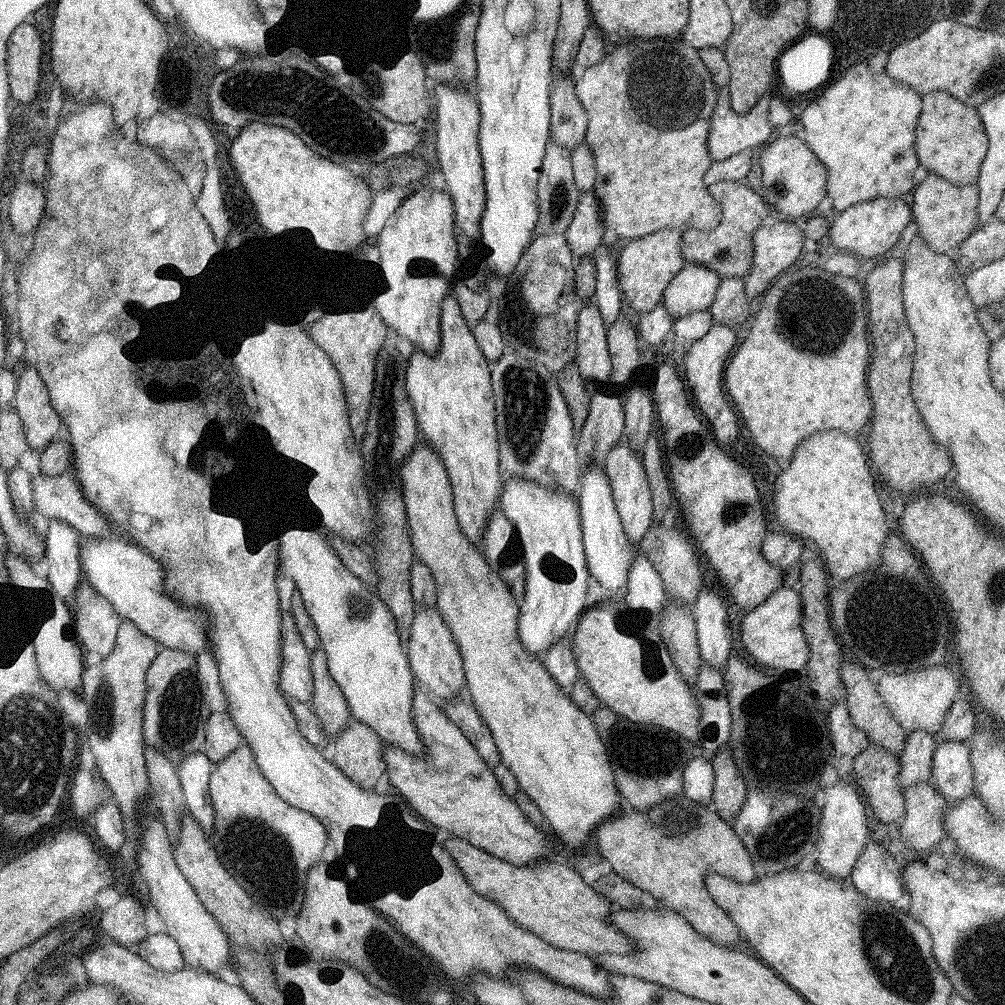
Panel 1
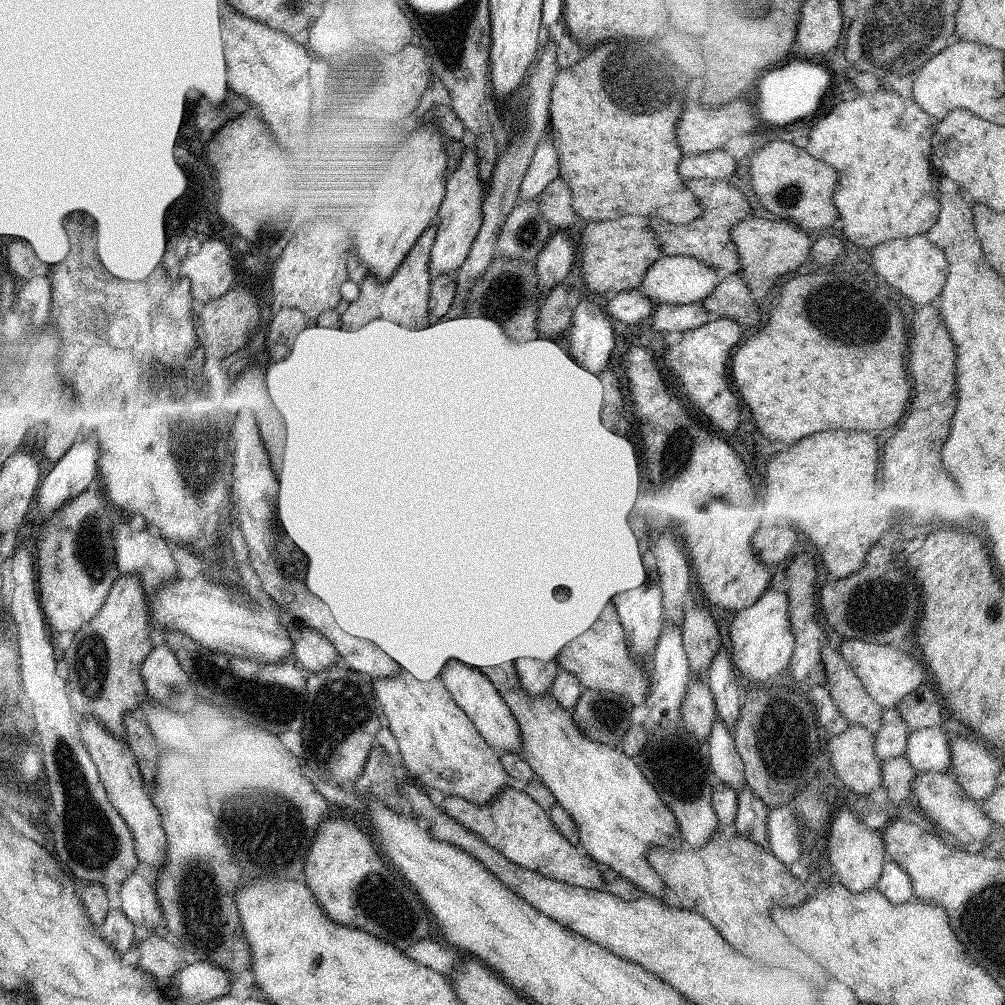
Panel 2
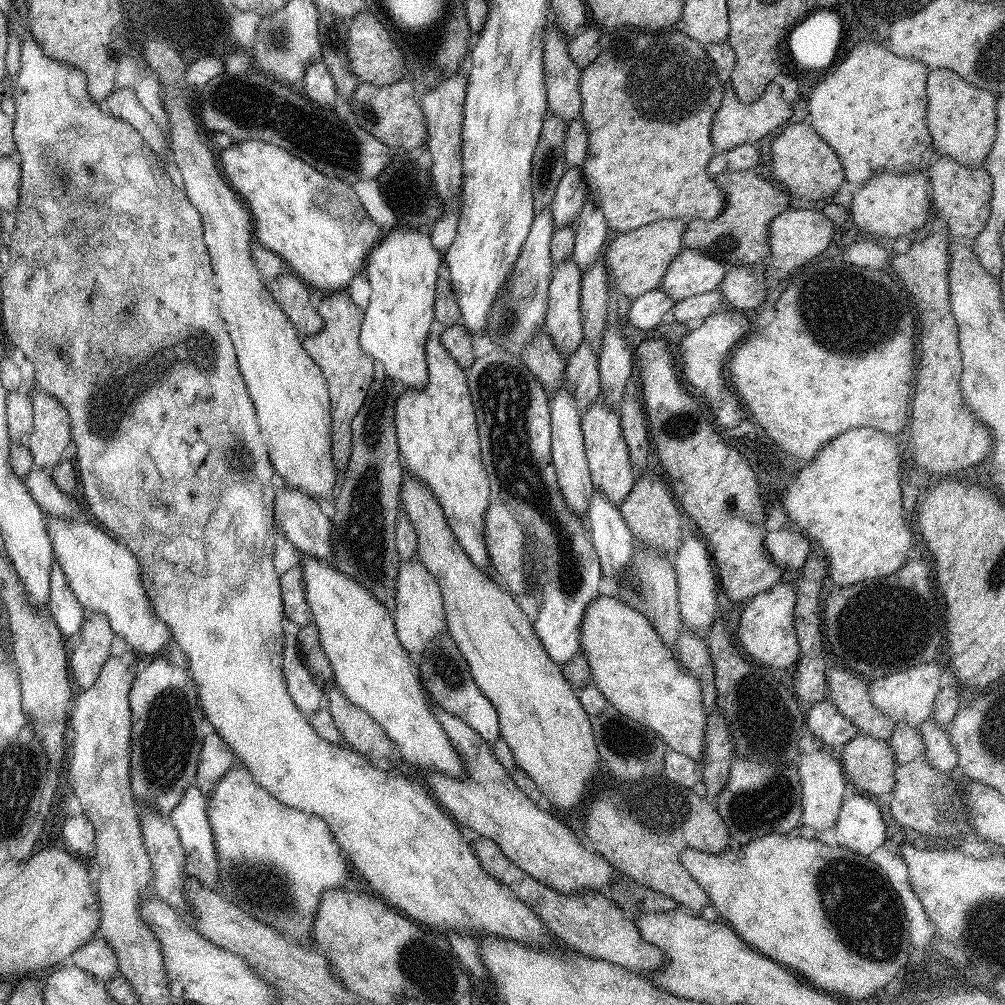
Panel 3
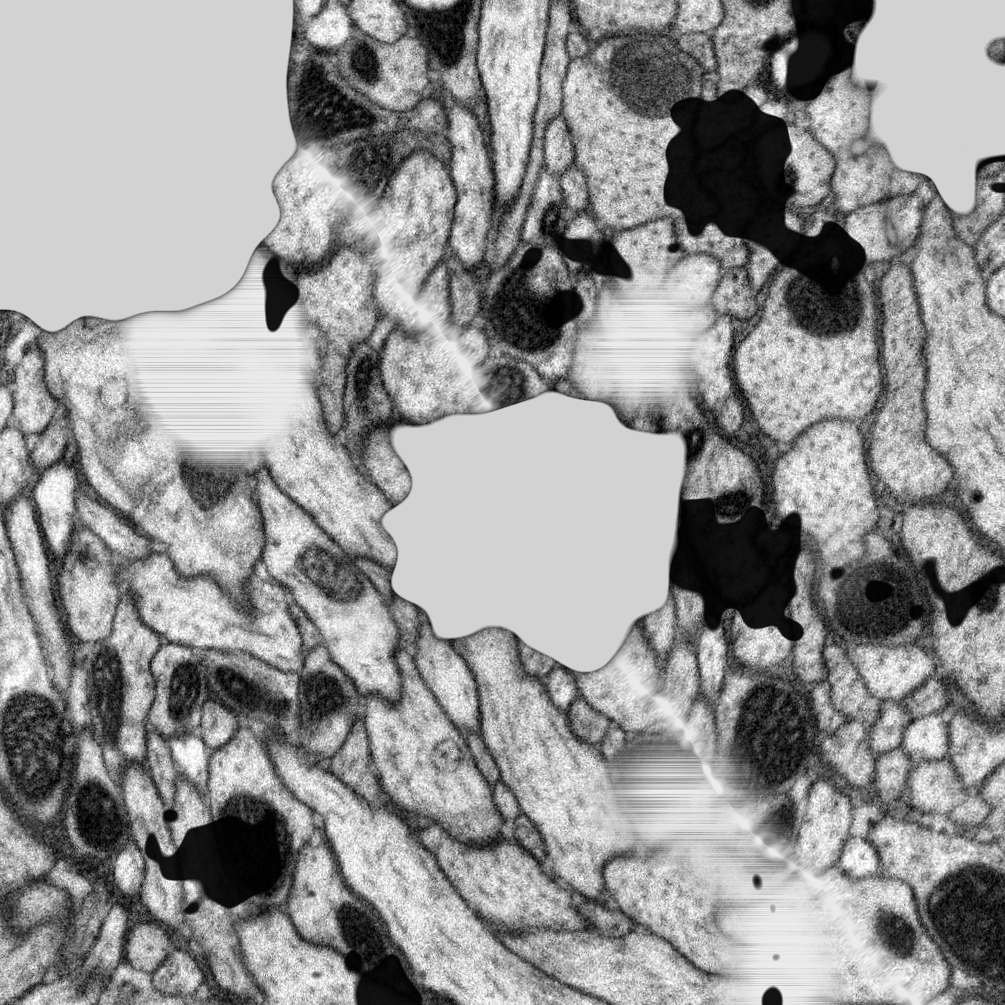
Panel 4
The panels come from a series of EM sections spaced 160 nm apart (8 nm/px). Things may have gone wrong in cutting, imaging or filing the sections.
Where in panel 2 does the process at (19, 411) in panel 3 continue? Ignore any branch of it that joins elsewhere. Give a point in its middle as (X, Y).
(16, 483)

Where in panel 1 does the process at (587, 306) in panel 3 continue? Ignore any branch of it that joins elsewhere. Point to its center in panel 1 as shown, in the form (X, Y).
(622, 340)

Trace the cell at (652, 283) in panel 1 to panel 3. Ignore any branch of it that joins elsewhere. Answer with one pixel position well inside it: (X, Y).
(640, 257)

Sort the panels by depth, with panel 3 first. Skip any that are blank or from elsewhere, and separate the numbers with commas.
3, 1, 4, 2

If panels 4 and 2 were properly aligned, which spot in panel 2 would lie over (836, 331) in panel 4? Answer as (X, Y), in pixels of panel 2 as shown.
(864, 351)

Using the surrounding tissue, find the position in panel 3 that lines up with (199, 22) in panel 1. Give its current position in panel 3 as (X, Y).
(178, 19)

